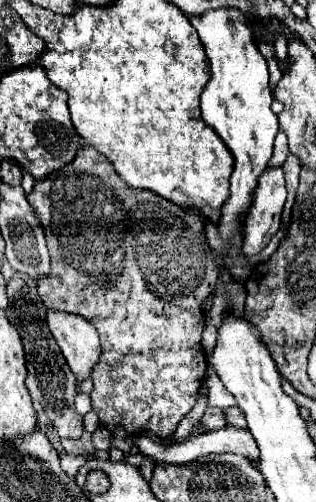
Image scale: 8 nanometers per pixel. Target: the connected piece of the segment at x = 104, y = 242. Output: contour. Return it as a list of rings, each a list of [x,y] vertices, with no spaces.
[[[79,148],[77,156],[73,162],[69,162],[63,170],[51,172],[47,178],[37,180],[31,194],[27,196],[29,204],[35,208],[39,214],[39,220],[45,228],[45,238],[47,238],[47,248],[51,254],[51,270],[47,276],[39,276],[39,296],[47,308],[57,308],[65,310],[71,314],[81,314],[85,320],[89,320],[101,338],[101,356],[99,362],[91,370],[91,380],[93,380],[93,392],[91,392],[91,402],[93,410],[97,412],[101,426],[107,430],[115,430],[117,424],[123,424],[129,434],[141,434],[141,432],[155,432],[157,436],[169,436],[175,432],[179,420],[195,406],[197,402],[197,392],[203,384],[203,376],[207,370],[207,358],[201,346],[201,332],[205,328],[205,316],[201,310],[203,300],[213,292],[219,272],[215,272],[215,256],[211,248],[207,248],[207,238],[203,236],[203,220],[201,216],[191,210],[191,208],[181,208],[173,204],[171,200],[165,200],[163,196],[149,192],[149,190],[133,190],[127,184],[121,184],[117,178],[115,170],[111,164],[103,168],[103,156],[97,154],[93,148]]]

